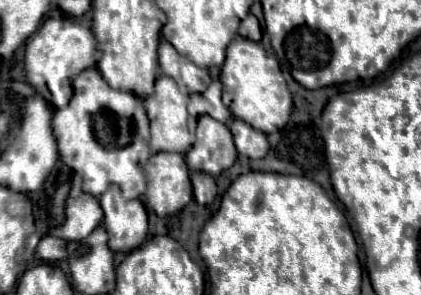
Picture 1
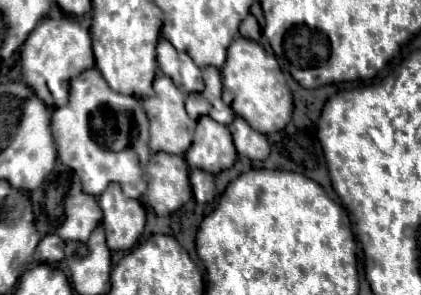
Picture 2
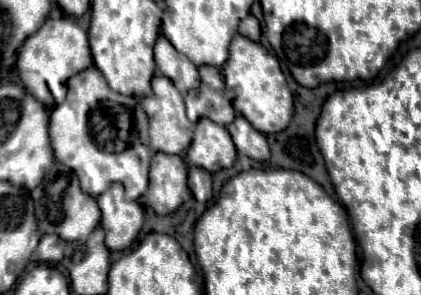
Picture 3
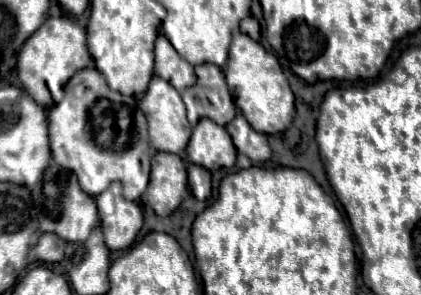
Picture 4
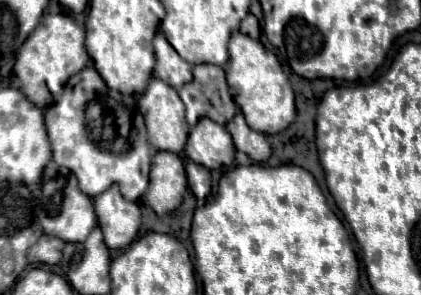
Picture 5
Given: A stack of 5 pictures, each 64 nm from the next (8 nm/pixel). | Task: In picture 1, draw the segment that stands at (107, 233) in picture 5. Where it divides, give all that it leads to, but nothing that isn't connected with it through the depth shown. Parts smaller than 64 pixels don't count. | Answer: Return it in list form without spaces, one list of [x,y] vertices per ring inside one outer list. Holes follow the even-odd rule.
[[[110,186],[100,196],[104,210],[104,228],[108,232],[108,246],[114,252],[130,252],[140,246],[148,232],[146,208],[140,200],[126,200],[118,186]]]

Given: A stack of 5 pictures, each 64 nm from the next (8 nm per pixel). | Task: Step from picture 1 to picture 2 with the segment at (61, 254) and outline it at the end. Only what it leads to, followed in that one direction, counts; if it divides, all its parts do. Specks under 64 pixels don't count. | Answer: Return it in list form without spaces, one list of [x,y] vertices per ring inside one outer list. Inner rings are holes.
[[[56,234],[44,236],[34,252],[34,260],[38,262],[60,262],[62,258],[64,258],[64,240],[60,240],[60,236]]]

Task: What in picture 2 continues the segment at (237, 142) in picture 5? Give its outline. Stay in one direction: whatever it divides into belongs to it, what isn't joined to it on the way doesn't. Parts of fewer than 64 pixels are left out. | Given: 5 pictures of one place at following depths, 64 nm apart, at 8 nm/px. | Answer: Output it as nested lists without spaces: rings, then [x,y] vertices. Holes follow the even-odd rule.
[[[236,116],[234,122],[228,126],[228,130],[232,132],[234,146],[240,156],[248,156],[250,160],[266,160],[268,158],[270,144],[268,144],[266,136],[256,132],[254,128],[250,128],[250,124],[244,118]]]

